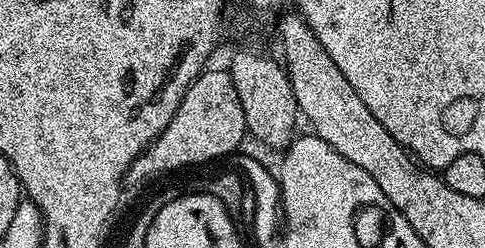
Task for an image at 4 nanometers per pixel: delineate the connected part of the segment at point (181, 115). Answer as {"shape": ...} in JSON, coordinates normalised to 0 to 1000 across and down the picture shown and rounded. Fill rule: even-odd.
{"shape":[[[435,270],[421,282],[388,347],[375,387],[355,492],[289,625],[278,629],[256,714],[258,738],[293,742],[332,694],[351,694],[357,677],[384,677],[390,661],[425,661],[431,645],[449,645],[472,613],[493,609],[491,577],[509,560],[503,492],[503,427],[495,427],[495,379],[478,331],[472,286]]]}

